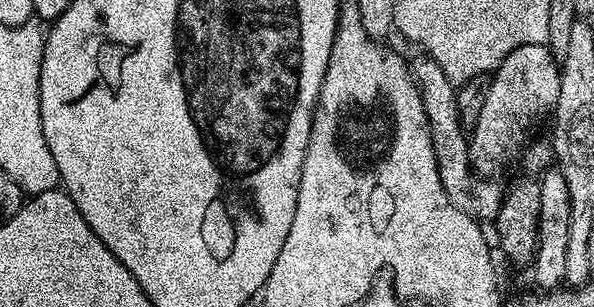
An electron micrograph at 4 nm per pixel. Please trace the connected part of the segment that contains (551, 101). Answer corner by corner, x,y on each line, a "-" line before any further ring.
546,45
517,47
499,64
490,78
488,94
481,115
469,133
467,154
471,168
484,179
494,178
511,160
518,158
528,144
527,132
538,117
554,110
559,94
560,62

